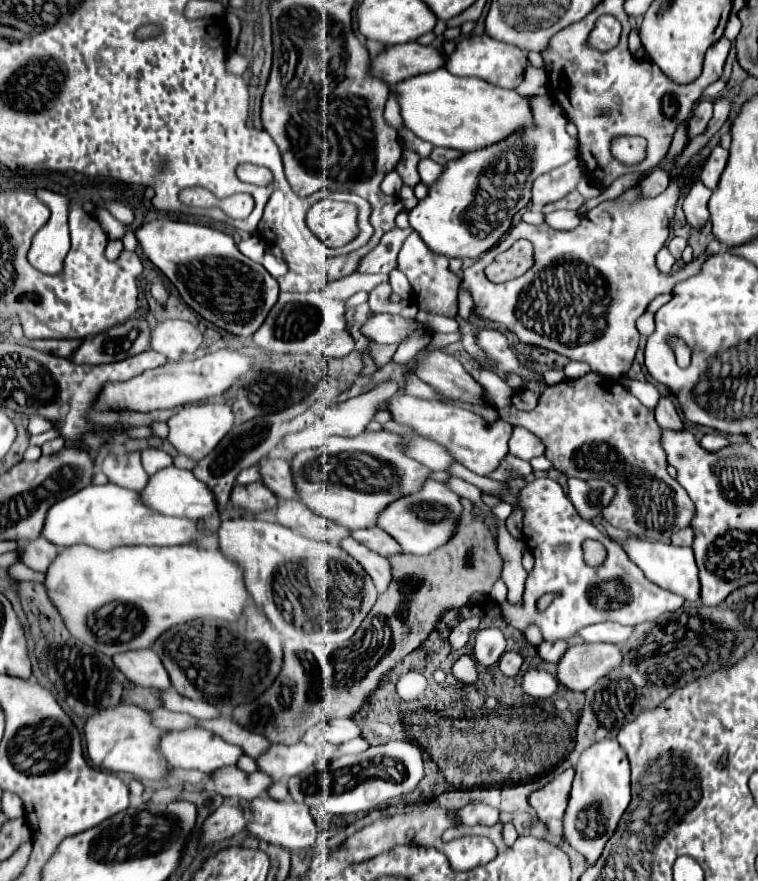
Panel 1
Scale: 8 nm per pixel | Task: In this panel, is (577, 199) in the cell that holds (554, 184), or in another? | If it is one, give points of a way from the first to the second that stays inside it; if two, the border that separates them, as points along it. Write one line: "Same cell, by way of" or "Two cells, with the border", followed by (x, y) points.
Two cells, with the border (542, 211), (542, 209), (547, 204), (556, 202), (557, 200), (561, 200), (561, 198), (565, 198), (567, 194), (570, 194), (573, 190), (577, 189)

